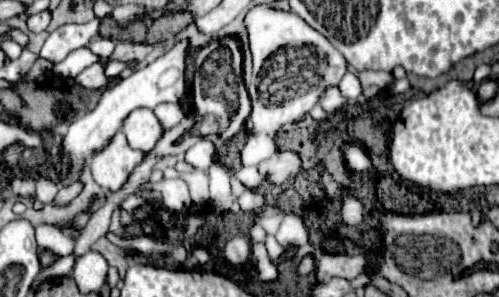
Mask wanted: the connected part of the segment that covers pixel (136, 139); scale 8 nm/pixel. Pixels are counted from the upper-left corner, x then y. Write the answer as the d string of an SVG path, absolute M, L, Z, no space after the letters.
M138 108L134 110L122 124L122 132L128 138L128 144L136 150L148 152L154 148L156 140L162 134L162 126L160 120L156 118L156 114L148 108Z

